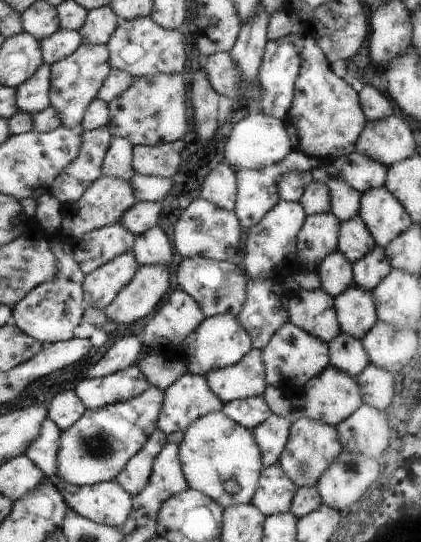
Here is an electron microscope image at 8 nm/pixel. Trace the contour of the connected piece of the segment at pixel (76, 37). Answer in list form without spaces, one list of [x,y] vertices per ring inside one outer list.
[[[61,29],[61,32],[50,37],[49,40],[42,41],[45,63],[54,66],[56,63],[71,57],[82,45],[84,37],[80,30]]]

